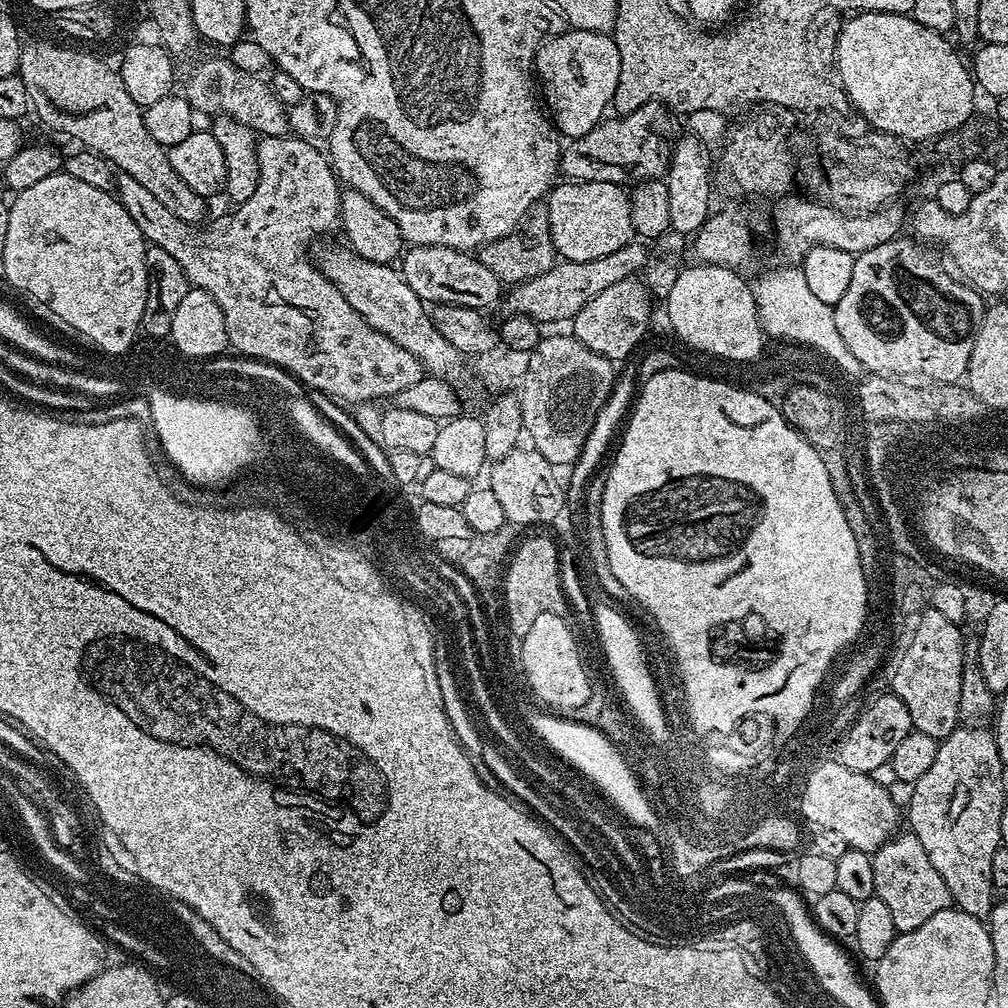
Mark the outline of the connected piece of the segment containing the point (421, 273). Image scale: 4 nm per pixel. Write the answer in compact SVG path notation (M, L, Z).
M417 244L403 253L398 271L404 281L418 294L418 298L429 305L453 304L488 310L492 303L502 296L502 285L493 272L482 266L479 255L459 252L446 246L422 246Z

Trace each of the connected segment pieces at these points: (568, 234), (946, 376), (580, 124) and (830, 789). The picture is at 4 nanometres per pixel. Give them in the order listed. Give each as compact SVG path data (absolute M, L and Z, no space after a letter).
M593 180L560 182L549 191L546 203L557 257L594 262L594 258L614 254L614 250L622 250L633 243L632 201L625 185Z
M912 238L904 239L882 242L882 246L874 246L874 250L856 256L850 286L846 286L846 294L842 294L832 310L838 334L842 334L846 350L858 358L861 369L869 373L950 384L963 381L970 362L970 350L974 350L976 331L984 317L985 297L953 275L947 267L939 268L928 257L929 249L923 243Z
M570 28L540 45L533 67L557 131L565 139L573 140L584 137L600 124L607 113L605 110L611 107L618 86L621 58L617 42L609 33Z
M839 760L821 762L808 774L808 781L802 786L798 806L809 825L826 830L835 830L846 841L849 848L860 852L874 853L897 835L896 823L901 823L902 812L896 809L892 796L876 781L875 775L867 772L846 770Z

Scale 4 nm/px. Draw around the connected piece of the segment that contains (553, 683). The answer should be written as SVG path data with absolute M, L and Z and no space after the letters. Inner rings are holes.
M546 611L523 634L521 666L524 669L524 679L535 699L552 710L571 710L582 706L582 702L590 698L594 683L593 677L588 677L588 672L584 669L576 636L566 620L563 615Z

